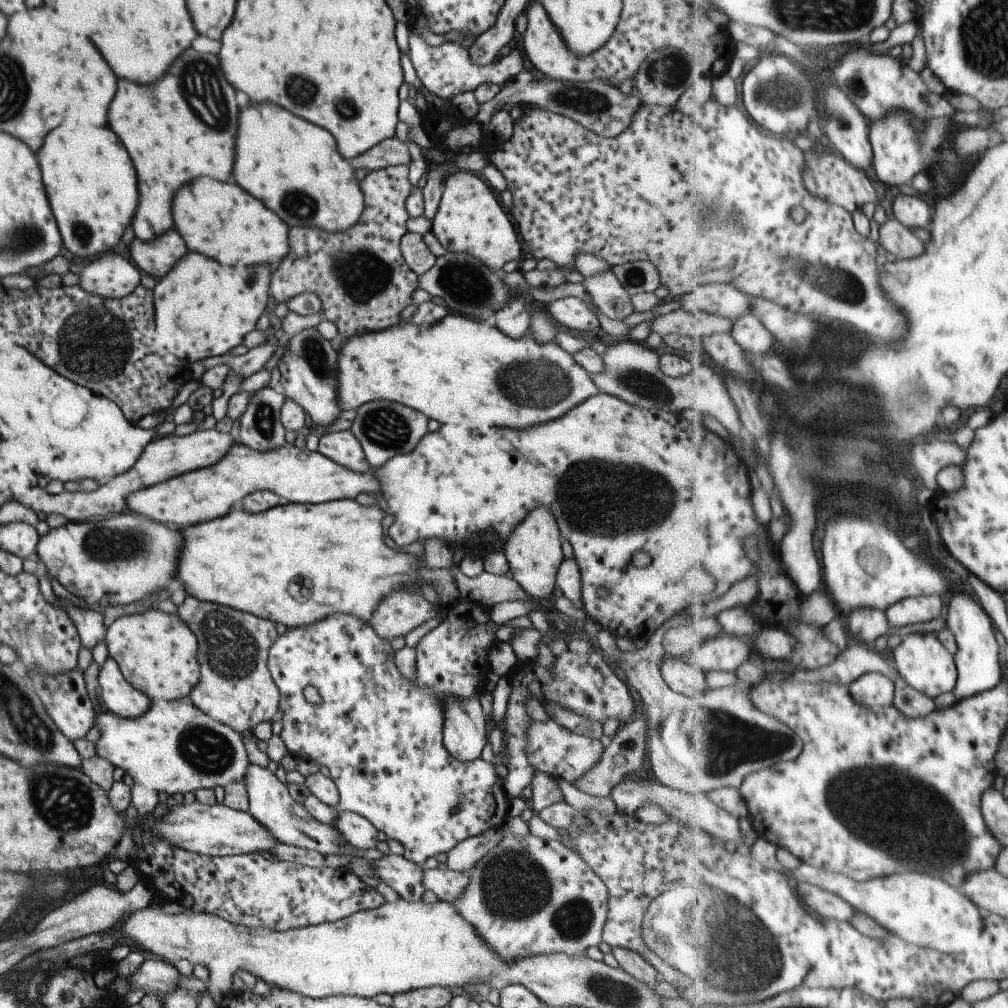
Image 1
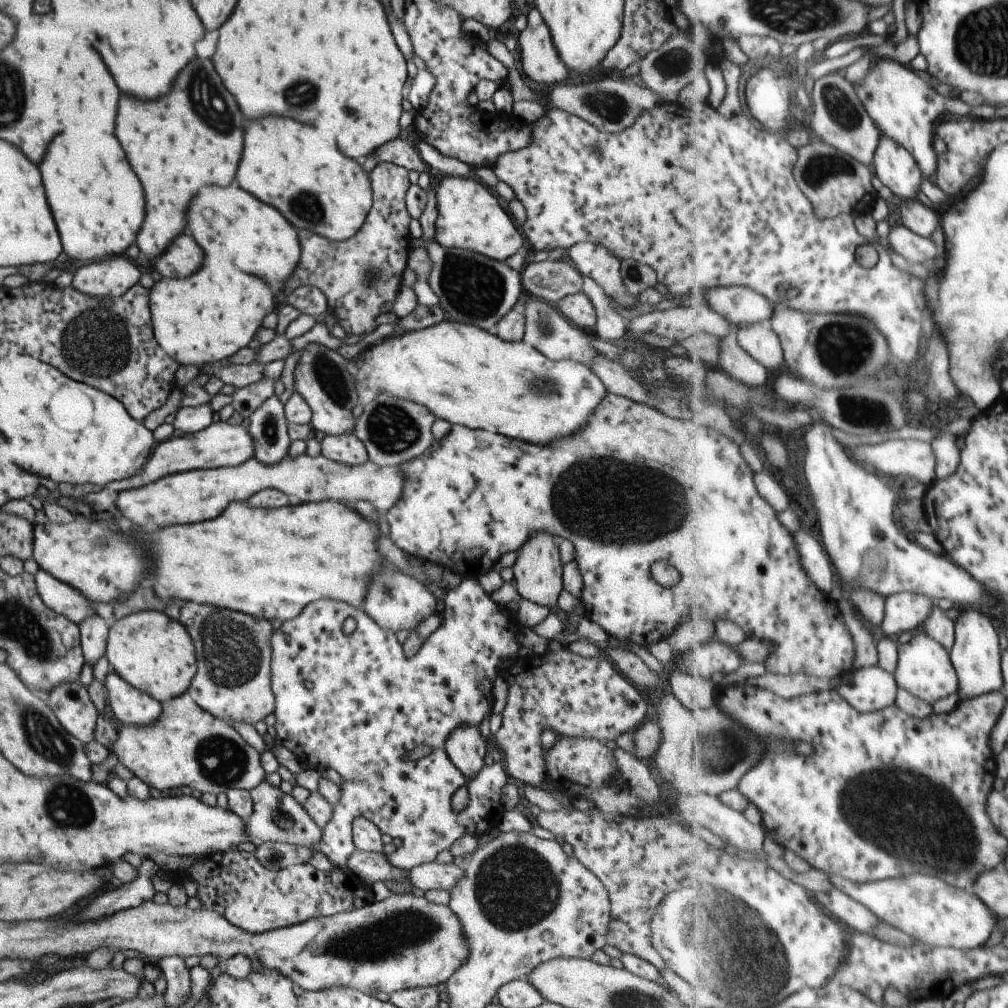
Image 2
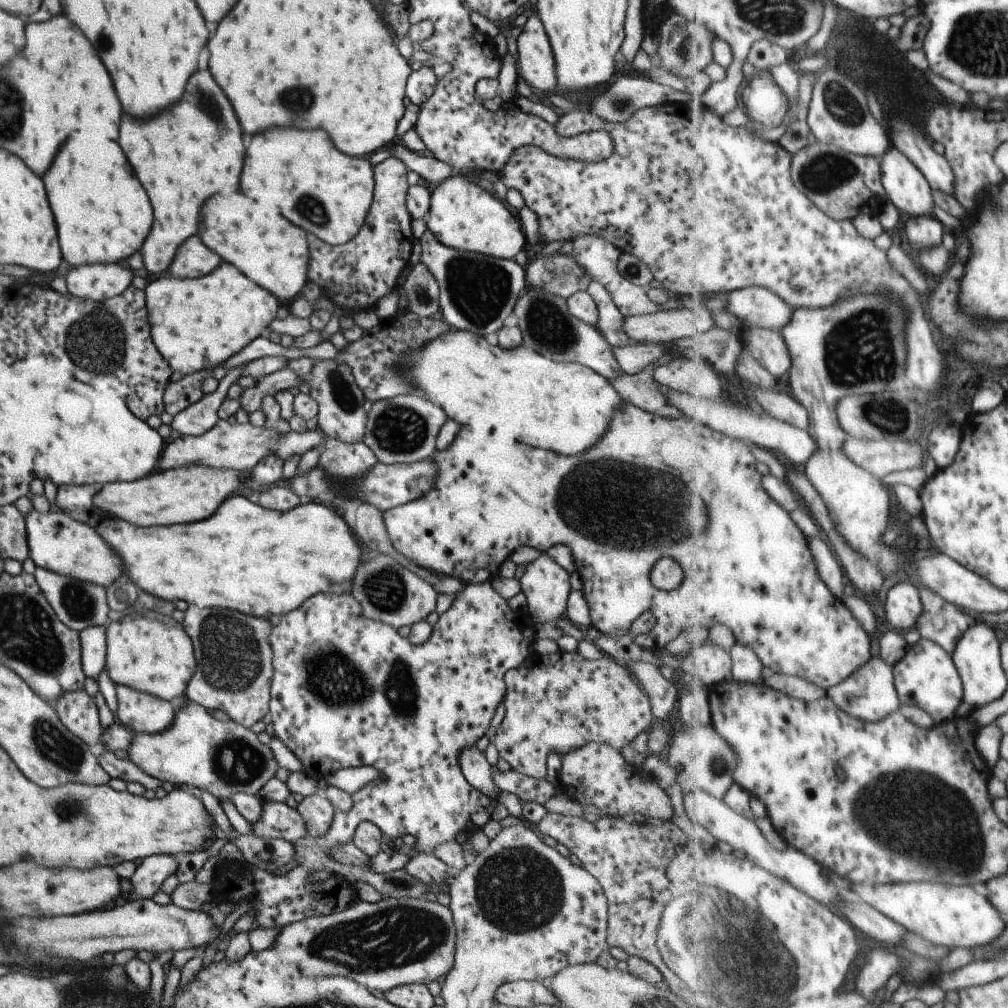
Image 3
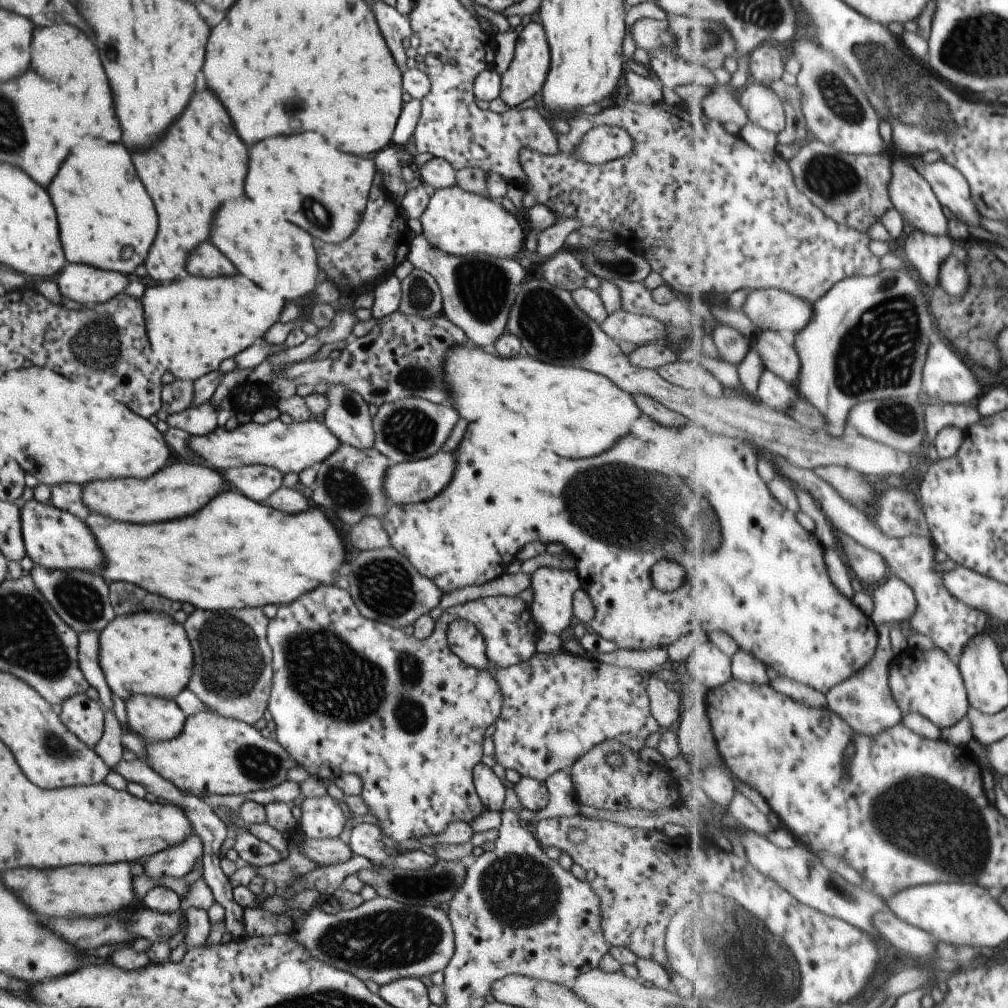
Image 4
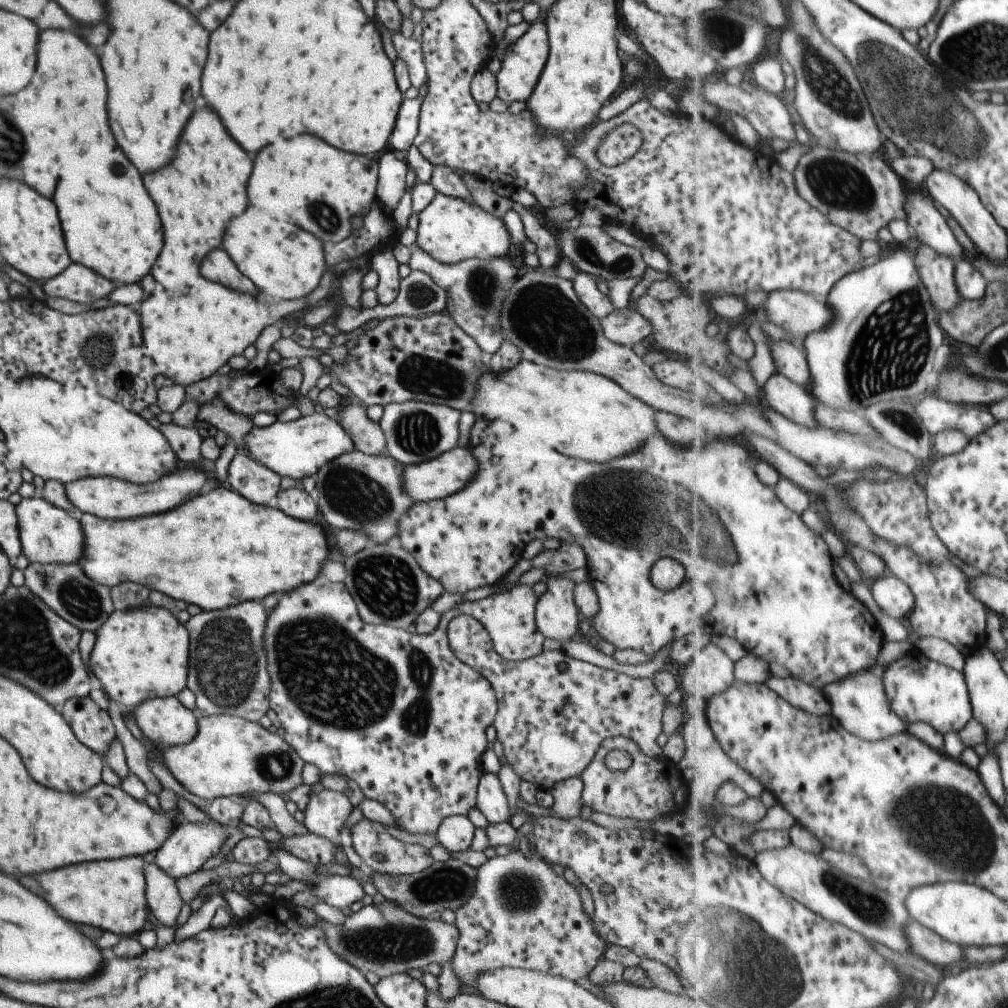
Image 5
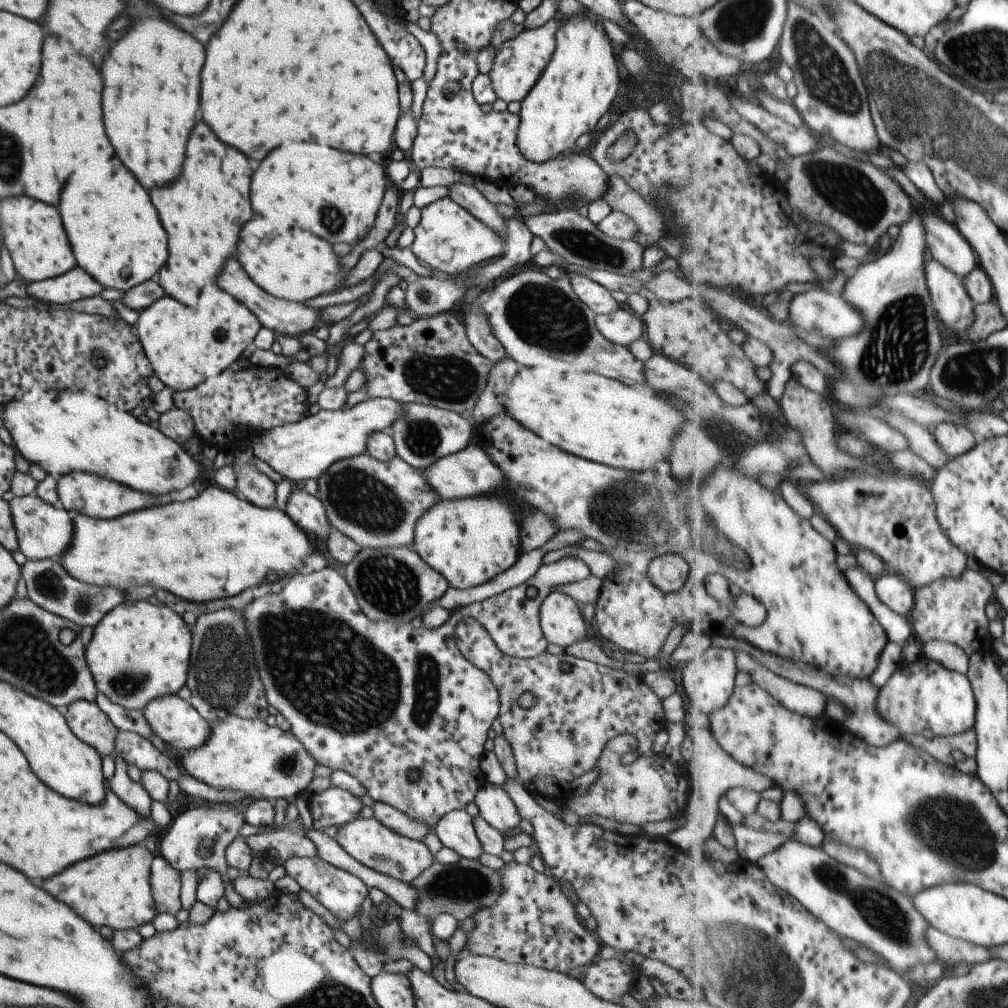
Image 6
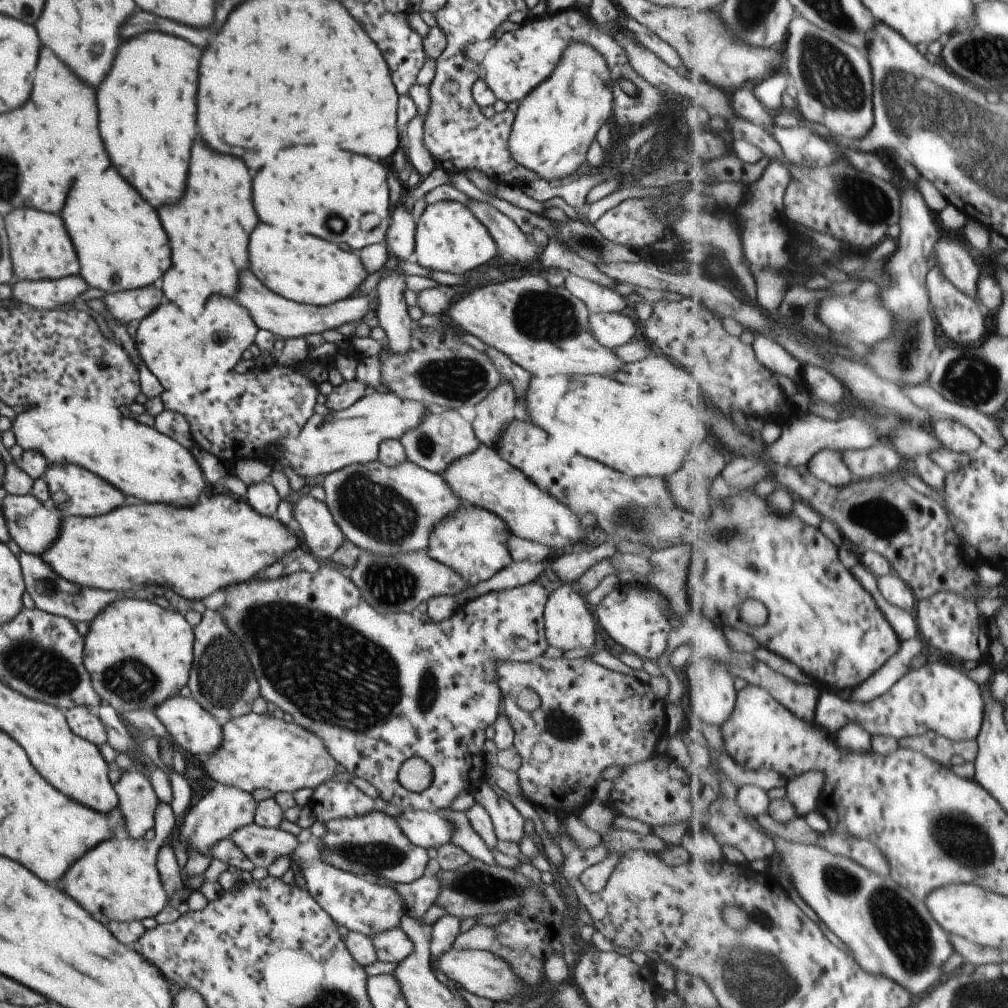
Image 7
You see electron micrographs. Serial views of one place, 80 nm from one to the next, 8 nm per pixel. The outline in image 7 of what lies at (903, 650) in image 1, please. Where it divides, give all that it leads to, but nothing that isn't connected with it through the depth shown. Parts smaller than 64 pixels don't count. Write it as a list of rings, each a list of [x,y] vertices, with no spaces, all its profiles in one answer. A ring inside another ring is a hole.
[[[932,658],[922,667],[915,665],[909,669],[889,692],[883,694],[883,698],[875,702],[845,702],[835,694],[823,694],[814,723],[837,732],[849,723],[859,722],[871,734],[887,734],[897,740],[918,734],[943,736],[952,741],[977,739],[986,716],[986,700],[982,692],[981,686],[959,668]]]

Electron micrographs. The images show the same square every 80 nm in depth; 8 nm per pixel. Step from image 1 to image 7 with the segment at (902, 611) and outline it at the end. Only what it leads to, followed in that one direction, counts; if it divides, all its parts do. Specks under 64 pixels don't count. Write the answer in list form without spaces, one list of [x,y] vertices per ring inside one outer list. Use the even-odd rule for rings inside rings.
[[[891,572],[876,579],[878,590],[887,602],[907,612],[915,613],[918,605],[915,593],[897,572]]]

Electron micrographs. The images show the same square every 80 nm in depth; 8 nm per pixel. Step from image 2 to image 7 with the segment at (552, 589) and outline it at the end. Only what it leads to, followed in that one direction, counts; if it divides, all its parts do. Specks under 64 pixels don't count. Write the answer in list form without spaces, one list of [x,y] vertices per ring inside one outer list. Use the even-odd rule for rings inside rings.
[[[562,585],[546,598],[542,612],[542,627],[548,646],[561,649],[563,652],[574,648],[593,648],[595,624],[587,610],[586,601],[581,599],[570,585]]]

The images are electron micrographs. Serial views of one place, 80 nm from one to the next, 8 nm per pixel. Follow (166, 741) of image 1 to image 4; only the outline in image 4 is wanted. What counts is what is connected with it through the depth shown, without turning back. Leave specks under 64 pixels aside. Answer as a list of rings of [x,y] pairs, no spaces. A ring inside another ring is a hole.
[[[197,712],[185,717],[181,732],[167,742],[145,742],[147,767],[171,782],[186,795],[201,798],[210,795],[239,795],[255,790],[268,790],[287,780],[286,773],[296,765],[291,754],[277,740],[263,737],[253,726],[209,712]]]

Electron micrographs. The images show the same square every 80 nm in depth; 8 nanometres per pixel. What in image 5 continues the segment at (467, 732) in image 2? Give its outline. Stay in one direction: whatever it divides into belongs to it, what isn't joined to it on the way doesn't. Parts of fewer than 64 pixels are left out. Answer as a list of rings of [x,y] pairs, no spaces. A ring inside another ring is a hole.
[[[482,773],[476,787],[476,808],[489,824],[510,822],[515,814],[508,806],[496,775]]]

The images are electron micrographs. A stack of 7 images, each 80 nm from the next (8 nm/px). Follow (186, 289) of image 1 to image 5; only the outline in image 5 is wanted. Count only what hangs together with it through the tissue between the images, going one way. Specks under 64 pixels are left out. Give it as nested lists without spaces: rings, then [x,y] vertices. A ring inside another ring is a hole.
[[[197,278],[195,292],[191,294],[167,294],[165,290],[151,294],[139,304],[139,326],[143,345],[149,352],[149,357],[154,362],[155,370],[167,378],[167,382],[177,383],[183,386],[192,385],[211,377],[220,366],[223,366],[231,356],[241,355],[243,350],[255,342],[259,332],[278,321],[286,315],[294,316],[309,310],[305,298],[293,301],[281,300],[281,298],[269,298],[261,292],[257,294],[241,294],[231,292],[229,288],[207,282],[203,278]]]

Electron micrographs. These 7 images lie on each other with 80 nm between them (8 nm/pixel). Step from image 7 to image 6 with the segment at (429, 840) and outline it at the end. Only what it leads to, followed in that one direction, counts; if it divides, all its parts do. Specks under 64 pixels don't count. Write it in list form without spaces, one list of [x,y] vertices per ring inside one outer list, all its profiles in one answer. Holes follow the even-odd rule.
[[[372,801],[371,807],[373,810],[372,816],[375,820],[378,820],[383,826],[395,832],[395,834],[400,834],[405,838],[421,841],[425,834],[433,830],[417,821],[413,821],[412,818],[405,816],[405,814],[400,813],[388,804]]]

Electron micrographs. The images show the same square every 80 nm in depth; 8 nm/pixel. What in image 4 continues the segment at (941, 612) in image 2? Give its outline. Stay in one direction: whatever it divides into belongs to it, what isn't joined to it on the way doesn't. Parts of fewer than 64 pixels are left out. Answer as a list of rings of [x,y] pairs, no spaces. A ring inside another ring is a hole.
[[[785,460],[779,464],[779,468],[781,468],[783,474],[787,474],[793,482],[801,484],[811,494],[815,492],[815,498],[821,502],[821,508],[825,510],[827,516],[831,514],[831,522],[837,528],[841,528],[843,532],[847,532],[852,539],[855,539],[864,547],[881,553],[886,560],[886,564],[889,566],[890,575],[903,579],[913,587],[916,599],[918,600],[918,607],[913,618],[907,625],[910,631],[931,637],[931,640],[934,640],[936,645],[944,651],[947,650],[950,657],[958,662],[964,646],[969,642],[969,639],[973,638],[976,634],[985,633],[990,630],[991,624],[987,622],[987,616],[985,616],[983,611],[961,602],[945,588],[942,577],[942,572],[945,568],[941,566],[941,563],[937,564],[935,562],[933,556],[935,556],[936,546],[927,537],[907,535],[901,538],[895,538],[886,535],[863,512],[859,512],[857,508],[849,506],[835,492],[835,488],[831,488],[825,480],[821,480],[813,470],[801,470],[797,466],[791,466]]]

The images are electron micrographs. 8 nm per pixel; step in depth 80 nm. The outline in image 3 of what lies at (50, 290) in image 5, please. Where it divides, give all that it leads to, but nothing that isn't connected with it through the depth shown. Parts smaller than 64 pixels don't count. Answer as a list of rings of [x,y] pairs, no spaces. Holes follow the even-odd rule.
[[[93,263],[77,265],[65,276],[69,296],[98,303],[121,294],[130,286],[134,272],[129,272],[126,263]]]

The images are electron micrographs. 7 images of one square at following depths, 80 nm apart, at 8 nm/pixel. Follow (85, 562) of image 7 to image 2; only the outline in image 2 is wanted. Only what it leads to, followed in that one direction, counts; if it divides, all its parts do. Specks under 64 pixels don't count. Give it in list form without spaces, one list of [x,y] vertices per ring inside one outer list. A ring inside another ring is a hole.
[[[321,501],[306,503],[291,503],[281,508],[253,508],[246,502],[230,502],[223,514],[219,514],[215,520],[201,522],[201,524],[189,524],[189,526],[171,526],[171,528],[161,528],[153,534],[139,534],[145,542],[151,554],[155,554],[155,592],[163,598],[179,598],[179,600],[193,600],[199,604],[209,604],[209,606],[219,606],[227,610],[237,610],[249,616],[269,620],[281,620],[281,622],[293,620],[299,616],[304,606],[315,600],[339,600],[348,604],[354,609],[362,610],[363,598],[367,594],[367,584],[369,576],[381,568],[381,556],[375,548],[377,540],[377,526],[375,522],[367,522],[365,518],[351,508],[339,501]]]

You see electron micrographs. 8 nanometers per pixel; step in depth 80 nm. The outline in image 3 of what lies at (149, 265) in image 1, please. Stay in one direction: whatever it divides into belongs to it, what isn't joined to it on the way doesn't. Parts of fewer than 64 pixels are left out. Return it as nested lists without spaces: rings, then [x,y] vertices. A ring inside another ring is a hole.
[[[191,236],[175,252],[175,258],[171,260],[169,270],[177,278],[195,278],[211,272],[217,264],[219,264],[219,258],[213,256],[207,248],[203,248],[203,244],[197,242],[195,236]]]

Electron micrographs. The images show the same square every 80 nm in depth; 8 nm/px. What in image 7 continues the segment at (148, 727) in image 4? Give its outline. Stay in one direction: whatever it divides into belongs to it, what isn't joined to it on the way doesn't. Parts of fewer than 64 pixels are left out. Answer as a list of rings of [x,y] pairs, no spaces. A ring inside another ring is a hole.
[[[170,696],[161,704],[156,704],[151,712],[163,724],[163,728],[165,728],[165,732],[167,732],[173,744],[187,750],[194,759],[209,756],[222,743],[221,725],[191,697]]]

